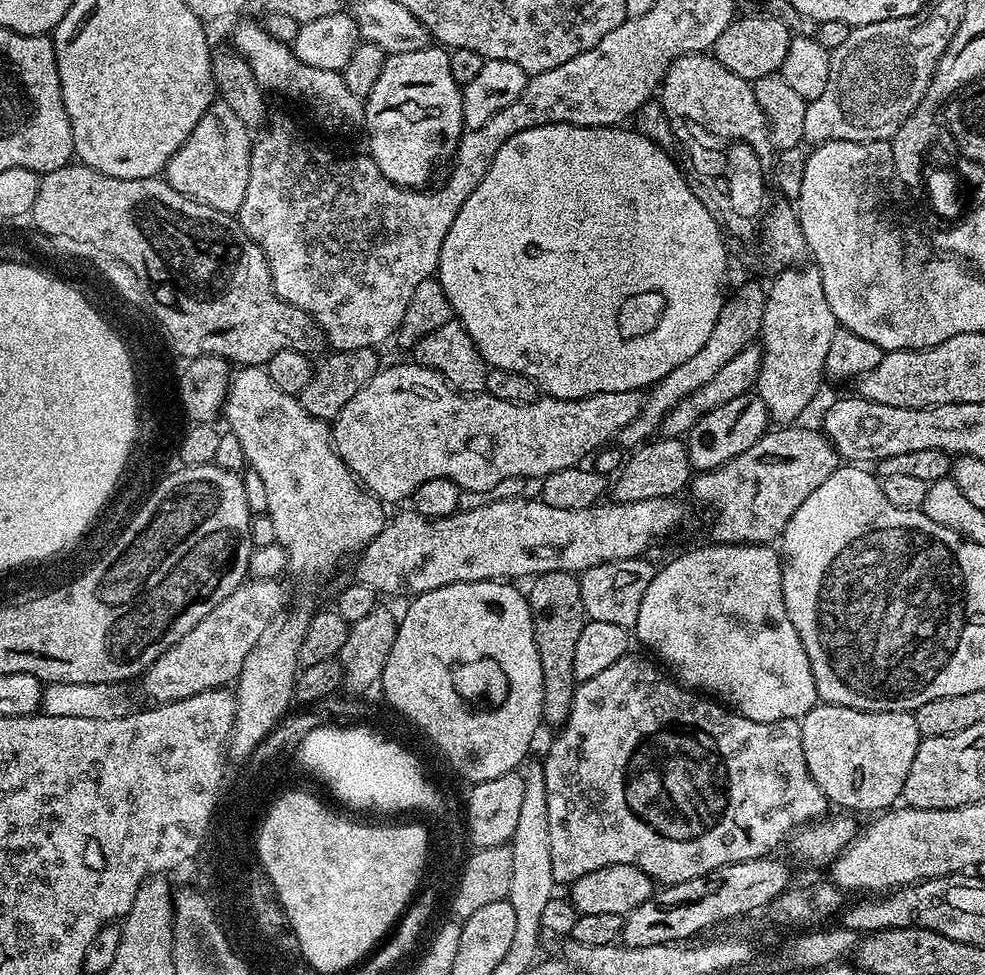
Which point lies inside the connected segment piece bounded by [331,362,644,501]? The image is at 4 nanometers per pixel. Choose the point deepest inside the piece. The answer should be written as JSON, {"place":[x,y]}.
{"place":[409,425]}

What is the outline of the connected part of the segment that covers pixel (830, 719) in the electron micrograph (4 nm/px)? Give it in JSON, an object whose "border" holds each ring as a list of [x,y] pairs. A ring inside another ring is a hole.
{"border":[[[824,702],[817,703],[800,720],[800,733],[806,766],[814,782],[824,791],[825,797],[844,808],[853,808],[856,812],[872,812],[871,814],[891,809],[901,799],[910,762],[922,739],[913,722],[912,712],[859,712],[848,704]]]}

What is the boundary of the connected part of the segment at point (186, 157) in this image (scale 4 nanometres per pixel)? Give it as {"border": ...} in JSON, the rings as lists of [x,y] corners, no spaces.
{"border":[[[223,102],[213,103],[188,135],[184,146],[168,159],[166,179],[170,187],[186,193],[192,200],[214,206],[214,210],[239,213],[250,182],[254,140],[251,135],[248,137],[248,132],[249,125],[240,120],[230,106]]]}

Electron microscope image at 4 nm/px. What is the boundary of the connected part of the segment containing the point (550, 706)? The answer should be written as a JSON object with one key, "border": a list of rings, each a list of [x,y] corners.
{"border":[[[557,570],[537,575],[532,582],[532,589],[527,589],[526,595],[532,611],[538,658],[542,662],[542,720],[552,730],[559,730],[568,723],[578,687],[574,675],[574,650],[586,623],[580,581],[571,572]]]}

